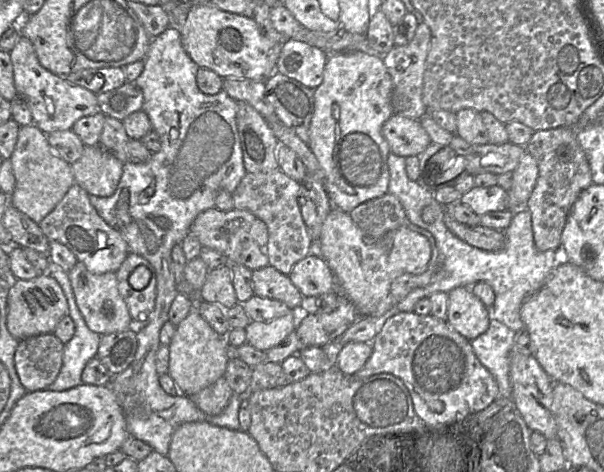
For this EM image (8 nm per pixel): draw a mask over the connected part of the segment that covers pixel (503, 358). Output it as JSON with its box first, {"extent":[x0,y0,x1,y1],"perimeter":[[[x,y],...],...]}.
{"extent":[470,320,516,398],"perimeter":[[[490,320],[489,328],[485,333],[470,341],[474,354],[494,377],[498,385],[497,398],[511,397],[511,381],[510,381],[510,357],[514,349],[516,333],[503,323],[497,320]]]}

